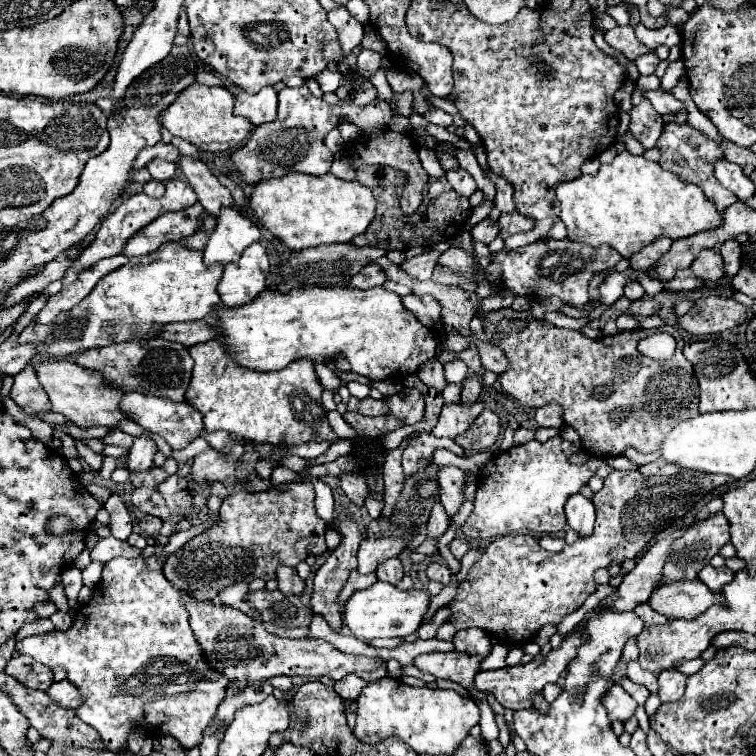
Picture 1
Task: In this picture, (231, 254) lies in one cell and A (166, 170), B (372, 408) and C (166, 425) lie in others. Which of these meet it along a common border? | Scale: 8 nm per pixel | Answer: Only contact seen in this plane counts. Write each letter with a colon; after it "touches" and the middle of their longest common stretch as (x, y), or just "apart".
A: apart
B: apart
C: apart

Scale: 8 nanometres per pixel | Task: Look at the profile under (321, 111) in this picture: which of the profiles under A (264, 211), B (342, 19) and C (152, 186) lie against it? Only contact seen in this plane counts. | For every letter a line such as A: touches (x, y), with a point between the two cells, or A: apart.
A: touches (292, 172)
B: apart
C: apart

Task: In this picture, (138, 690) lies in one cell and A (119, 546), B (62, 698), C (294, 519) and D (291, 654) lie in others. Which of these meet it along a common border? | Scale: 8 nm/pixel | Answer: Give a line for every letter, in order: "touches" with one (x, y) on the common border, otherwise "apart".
A: touches (122, 557)
B: touches (78, 691)
C: touches (169, 581)
D: touches (198, 642)

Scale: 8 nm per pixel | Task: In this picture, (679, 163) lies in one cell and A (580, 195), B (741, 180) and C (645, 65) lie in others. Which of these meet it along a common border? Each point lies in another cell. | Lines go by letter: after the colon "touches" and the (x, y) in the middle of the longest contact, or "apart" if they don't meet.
A: touches (690, 183)
B: touches (720, 181)
C: apart

